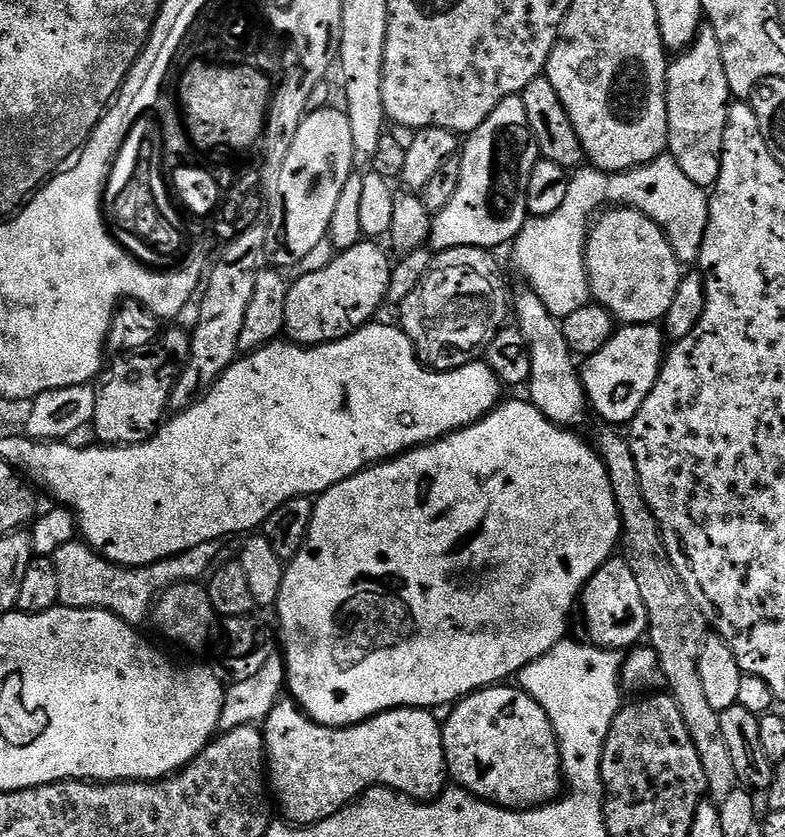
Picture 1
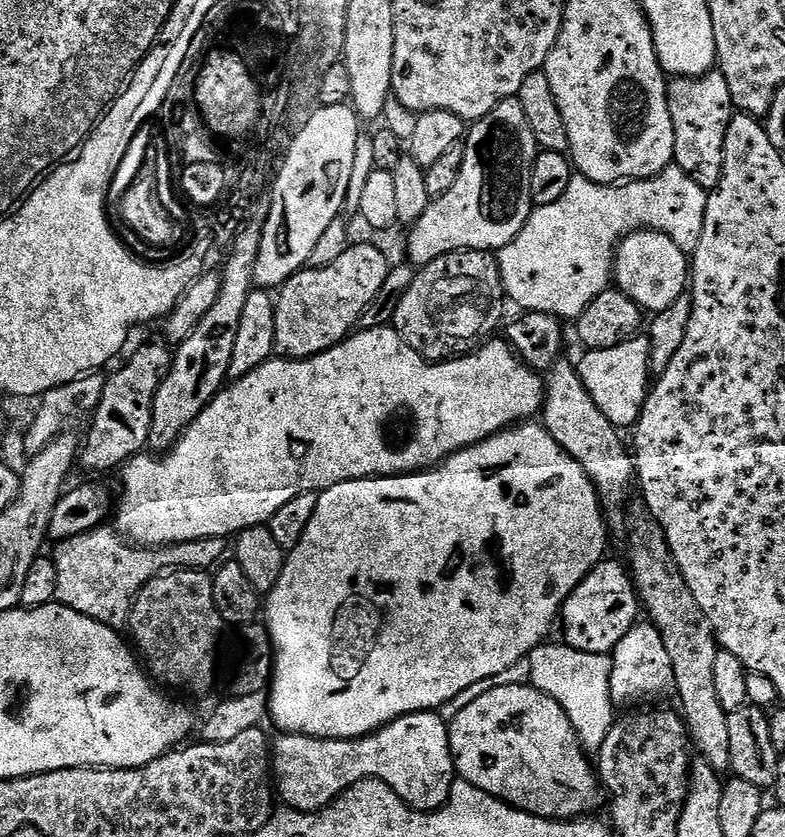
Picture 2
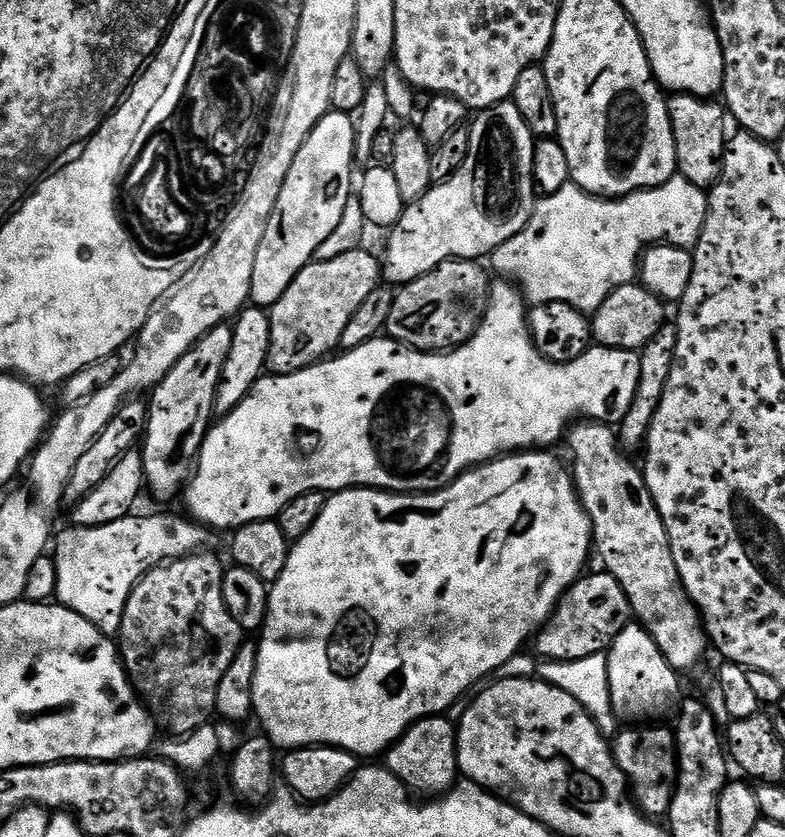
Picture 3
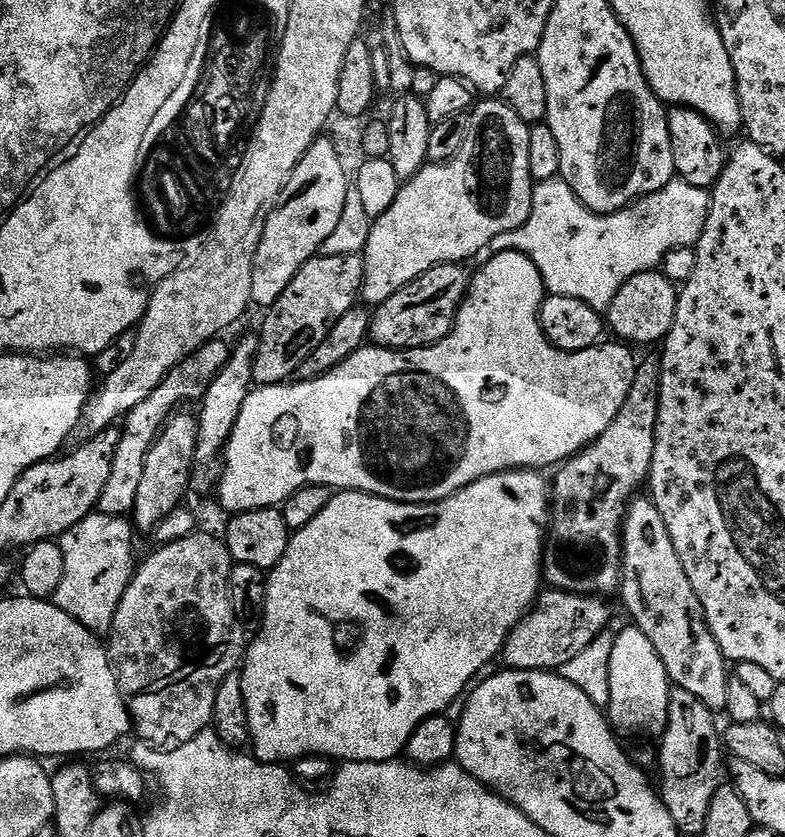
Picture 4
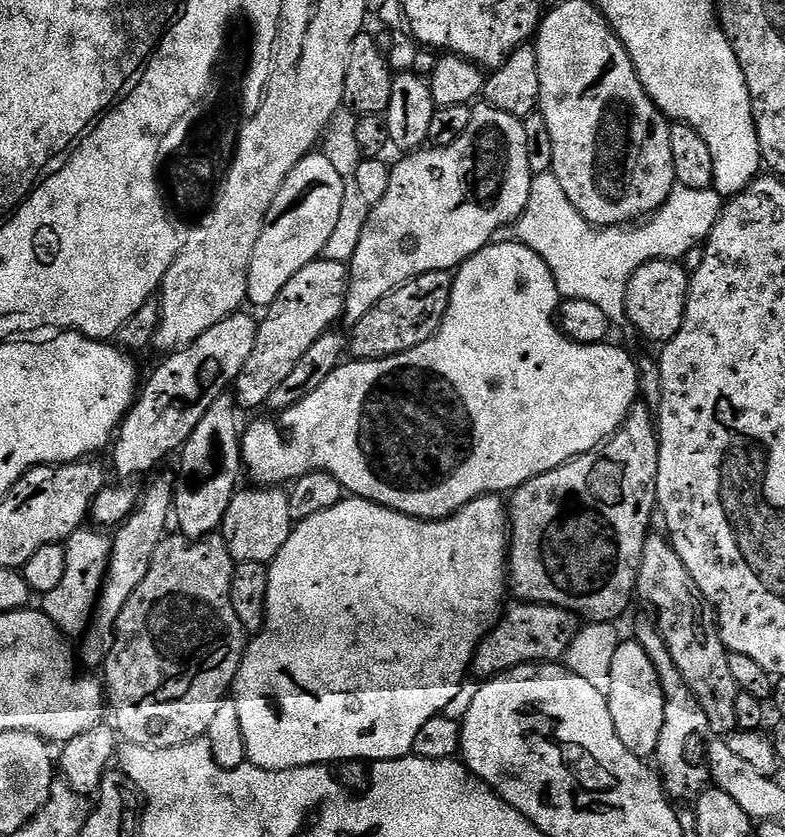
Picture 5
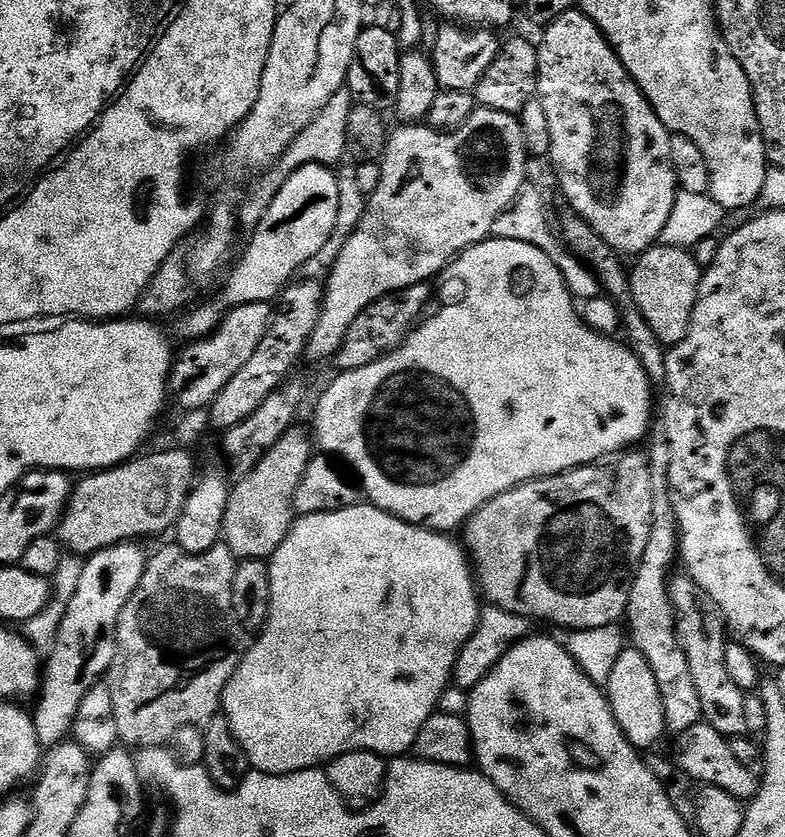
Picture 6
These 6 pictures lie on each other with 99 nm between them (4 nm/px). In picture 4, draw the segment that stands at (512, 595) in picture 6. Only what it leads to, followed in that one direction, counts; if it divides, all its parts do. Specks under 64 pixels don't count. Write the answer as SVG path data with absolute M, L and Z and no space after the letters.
M641 359L636 365L634 382L630 382L630 394L618 418L583 452L559 465L556 481L550 484L550 527L543 545L542 580L549 589L573 592L579 596L599 596L608 598L620 586L622 557L622 521L636 492L645 487L654 456L654 438L660 405L660 366L655 359Z

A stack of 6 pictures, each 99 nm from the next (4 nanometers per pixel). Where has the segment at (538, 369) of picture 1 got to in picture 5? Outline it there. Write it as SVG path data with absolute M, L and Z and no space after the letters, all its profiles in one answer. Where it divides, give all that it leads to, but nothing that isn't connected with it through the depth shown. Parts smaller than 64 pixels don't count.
M649 535L642 546L638 596L656 607L654 623L670 650L670 658L674 658L674 666L678 666L678 674L682 674L694 698L698 698L702 710L706 710L708 732L713 737L726 738L737 731L740 693L730 675L729 651L724 647L720 625L712 609L701 596L694 578L690 578L690 570L682 566L682 558L678 558L671 543L663 535L660 536Z

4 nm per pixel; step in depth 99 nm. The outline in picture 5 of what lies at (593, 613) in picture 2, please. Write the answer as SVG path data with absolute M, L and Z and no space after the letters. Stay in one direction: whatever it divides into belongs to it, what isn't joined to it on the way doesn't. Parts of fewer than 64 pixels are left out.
M523 602L510 604L501 611L496 623L476 647L470 672L473 677L477 676L477 681L490 680L494 676L500 676L503 672L510 672L524 664L563 661L570 642L574 642L578 631L578 620L573 613L549 604Z

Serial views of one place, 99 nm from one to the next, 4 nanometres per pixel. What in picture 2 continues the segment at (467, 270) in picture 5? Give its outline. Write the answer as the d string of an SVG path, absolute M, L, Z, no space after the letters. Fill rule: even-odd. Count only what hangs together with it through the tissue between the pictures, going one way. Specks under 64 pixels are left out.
M395 327L365 328L334 345L330 351L312 356L308 360L270 359L258 366L258 370L235 381L231 385L233 388L221 388L220 393L204 407L202 414L194 418L194 422L172 451L141 454L123 465L124 493L118 496L118 503L114 508L114 527L123 539L141 548L166 548L169 544L194 542L215 536L232 538L248 528L267 525L269 518L278 514L278 510L282 510L282 506L286 506L290 498L298 498L298 494L303 492L316 492L347 480L367 480L374 476L407 476L410 472L423 472L443 464L455 452L487 440L509 426L531 421L535 417L532 415L535 412L537 415L543 409L545 381L533 369L521 363L503 339L495 340L485 343L475 354L443 362L429 362L396 333ZM637 334L631 340L622 342L613 348L597 352L588 350L583 354L585 356L578 360L578 371L586 390L590 390L594 402L598 402L598 410L602 410L602 414L606 414L606 418L610 418L610 422L617 428L631 429L644 409L644 399L648 397L650 391L650 342L647 335Z

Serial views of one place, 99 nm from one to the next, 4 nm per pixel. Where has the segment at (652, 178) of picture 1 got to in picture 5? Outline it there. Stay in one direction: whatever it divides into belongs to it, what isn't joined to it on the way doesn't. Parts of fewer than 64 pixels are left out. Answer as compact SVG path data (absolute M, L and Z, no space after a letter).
M552 171L543 172L533 176L530 182L526 210L511 227L498 230L496 240L513 240L534 250L534 254L546 262L556 283L557 293L564 300L591 302L606 313L613 329L627 329L629 322L624 311L624 299L632 275L651 260L683 261L689 250L701 247L708 239L725 203L725 197L715 187L690 190L677 186L666 198L664 205L643 222L601 228L578 214L570 198L566 198L562 182L558 182Z

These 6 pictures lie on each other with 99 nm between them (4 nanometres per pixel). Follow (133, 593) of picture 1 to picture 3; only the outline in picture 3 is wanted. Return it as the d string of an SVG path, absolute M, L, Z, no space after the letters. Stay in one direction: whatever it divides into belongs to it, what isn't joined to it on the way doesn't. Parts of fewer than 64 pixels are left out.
M160 512L157 516L133 514L126 518L118 518L118 522L90 526L89 528L68 526L68 529L59 536L60 533L54 540L54 559L58 570L55 599L64 607L74 610L74 614L82 614L82 618L86 618L86 622L93 624L104 635L115 637L122 624L122 614L126 610L126 602L136 583L150 569L159 568L161 564L169 560L181 560L184 556L211 549L217 533L187 515L175 516L172 512Z

